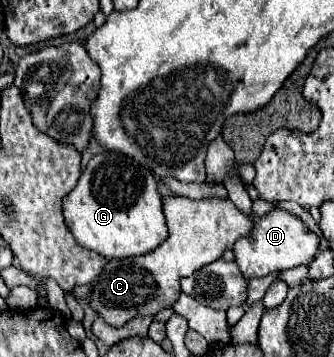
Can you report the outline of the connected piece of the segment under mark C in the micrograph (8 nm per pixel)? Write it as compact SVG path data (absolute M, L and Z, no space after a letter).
M169 196L163 200L163 214L169 226L169 238L155 250L143 256L111 260L99 278L93 282L91 306L113 328L123 326L135 316L155 316L161 308L173 306L179 298L179 280L191 276L201 266L215 262L225 250L231 250L235 240L251 232L253 218L239 212L229 198L191 200L185 196Z

